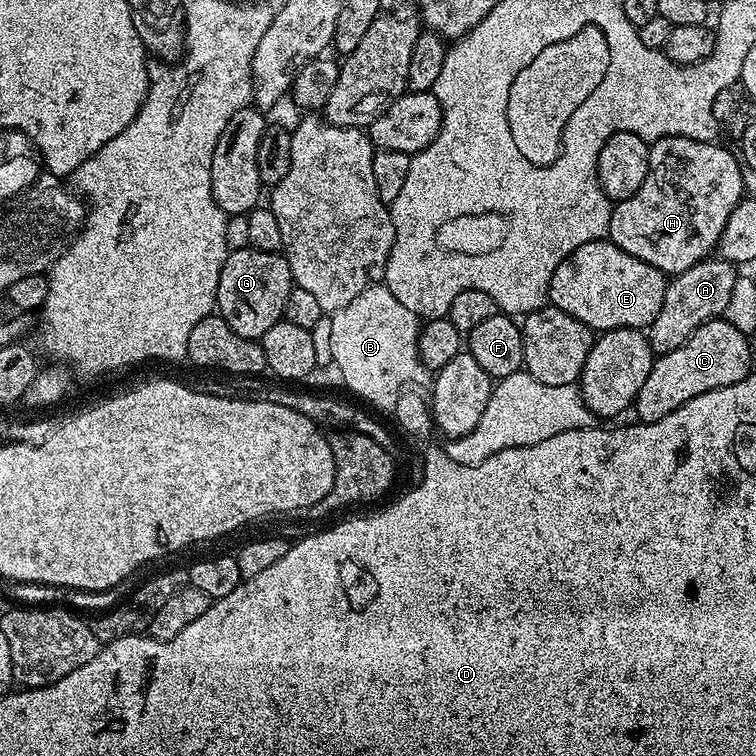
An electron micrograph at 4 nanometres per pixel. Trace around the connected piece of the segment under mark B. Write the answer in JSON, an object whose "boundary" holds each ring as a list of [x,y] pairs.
{"boundary":[[[378,283],[362,290],[358,298],[350,301],[350,306],[331,313],[331,318],[332,364],[340,371],[345,386],[354,395],[361,396],[365,405],[391,409],[411,385],[408,383],[422,373],[418,354],[420,317],[406,310],[383,283]]]}

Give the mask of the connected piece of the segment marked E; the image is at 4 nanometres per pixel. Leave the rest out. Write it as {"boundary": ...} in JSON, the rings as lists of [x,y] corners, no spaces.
{"boundary":[[[605,238],[578,246],[560,263],[558,270],[554,270],[554,278],[550,278],[548,304],[570,314],[570,318],[578,318],[578,322],[597,333],[612,328],[644,330],[658,318],[668,282],[665,273],[642,262],[642,258],[626,254]]]}

